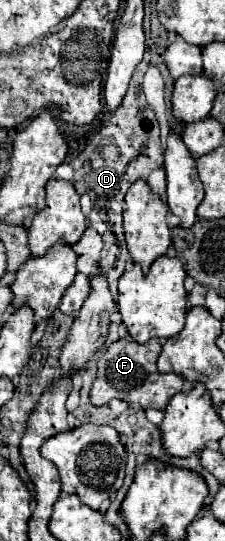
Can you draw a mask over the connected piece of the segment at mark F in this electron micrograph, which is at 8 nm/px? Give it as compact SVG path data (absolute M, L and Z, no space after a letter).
M129 336L119 338L97 360L97 378L89 390L89 400L93 406L105 406L109 400L117 398L127 402L129 406L139 406L143 410L157 408L163 410L171 396L183 390L183 378L177 374L159 374L157 372L157 356L161 352L159 338L153 338L145 344L137 344L129 340Z

